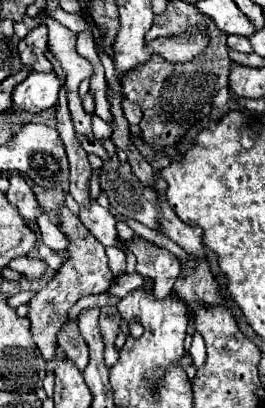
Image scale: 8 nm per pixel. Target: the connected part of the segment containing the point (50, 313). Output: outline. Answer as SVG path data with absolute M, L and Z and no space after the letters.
M65 204L61 206L61 212L59 212L59 226L71 238L71 244L67 248L69 258L65 260L63 268L57 270L55 278L49 284L45 284L31 298L29 314L27 314L27 318L31 322L31 336L33 336L35 346L39 348L45 362L51 362L55 358L55 354L57 354L57 332L65 324L71 306L77 300L81 300L83 296L105 292L109 288L109 284L113 282L113 274L111 274L109 264L107 264L105 248L97 242L95 236L91 236L91 232L81 224L81 220L67 210Z

